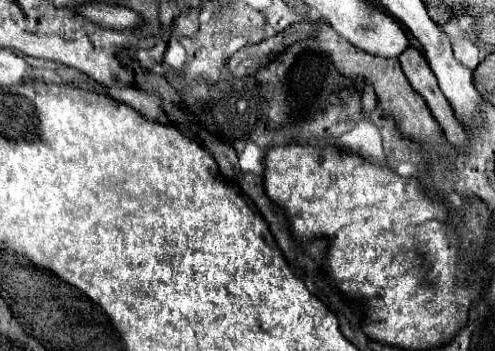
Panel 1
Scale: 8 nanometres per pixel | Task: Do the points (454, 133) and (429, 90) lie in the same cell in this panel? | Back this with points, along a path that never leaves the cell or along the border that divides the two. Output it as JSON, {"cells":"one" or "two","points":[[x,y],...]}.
{"cells":"one","points":[[430,97]]}

